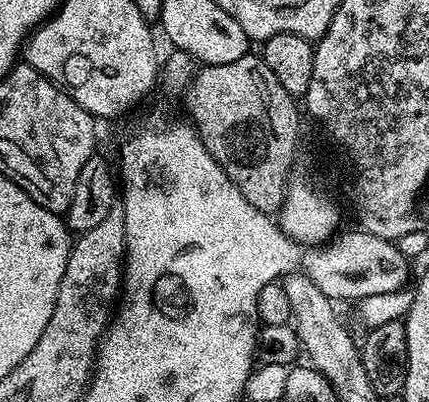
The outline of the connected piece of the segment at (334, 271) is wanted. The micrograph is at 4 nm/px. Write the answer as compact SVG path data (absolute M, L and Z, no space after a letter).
M361 229L353 230L347 235L339 234L325 244L327 277L339 279L346 291L352 290L354 283L358 283L361 297L376 297L376 293L403 290L407 286L406 278L410 279L412 275L411 264L402 255L397 242Z

